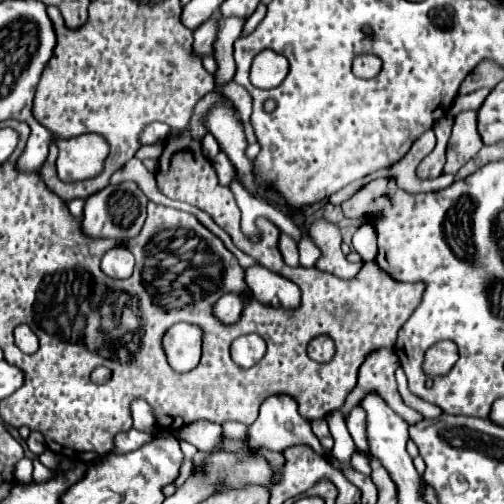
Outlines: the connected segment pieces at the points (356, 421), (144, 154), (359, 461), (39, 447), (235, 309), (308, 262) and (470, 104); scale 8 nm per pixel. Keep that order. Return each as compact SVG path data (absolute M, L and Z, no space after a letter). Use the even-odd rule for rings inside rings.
M358 405L356 409L350 411L348 419L346 419L348 431L366 431L366 419L364 419L364 409Z
M163 144L142 145L140 151L136 153L138 159L159 159L163 152Z
M358 451L354 452L354 454L351 457L351 465L357 471L360 471L364 475L370 476L371 474L370 461L362 453Z
M32 431L32 433L30 433L30 437L26 439L26 445L28 445L28 449L37 456L46 450L44 437L42 437L38 431Z
M224 295L222 299L218 299L216 303L216 315L226 323L234 323L240 317L242 311L242 299L240 295Z
M304 233L302 241L298 243L298 251L300 251L300 265L302 267L314 267L316 259L318 259L318 249L314 243L306 243L310 241L310 237Z
M480 89L480 91L474 91L474 93L470 93L470 95L457 96L448 110L448 114L455 117L461 111L478 111L488 93L490 93L488 89Z

